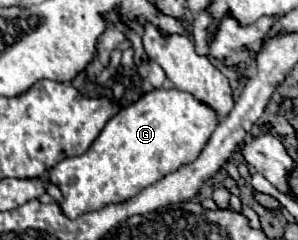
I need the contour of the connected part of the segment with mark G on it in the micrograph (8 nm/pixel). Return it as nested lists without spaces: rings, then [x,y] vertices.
[[[154,89],[142,95],[104,125],[86,153],[64,159],[50,169],[50,181],[60,187],[64,197],[60,201],[62,213],[68,219],[76,219],[82,213],[132,199],[142,189],[158,183],[158,179],[192,163],[204,149],[216,123],[216,113],[190,93]]]

